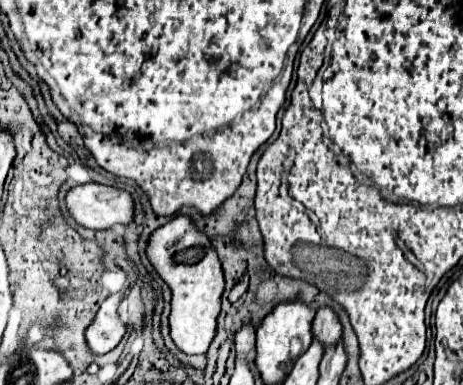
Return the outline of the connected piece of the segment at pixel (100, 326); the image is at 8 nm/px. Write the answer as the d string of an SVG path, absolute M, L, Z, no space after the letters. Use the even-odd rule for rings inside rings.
M127 291L109 295L103 301L95 321L89 325L89 329L85 333L87 345L95 355L103 355L103 353L109 353L111 349L115 349L127 331L125 323L119 319L119 313L117 313L119 303L125 297L125 293Z

